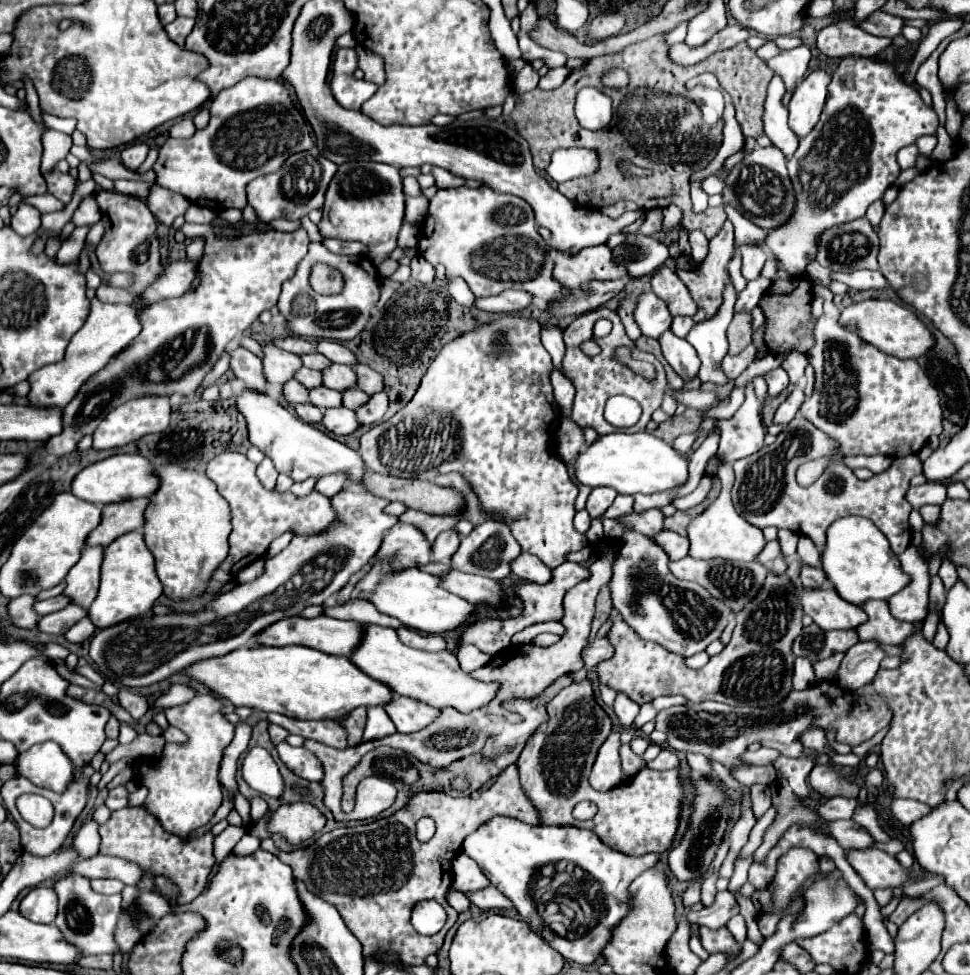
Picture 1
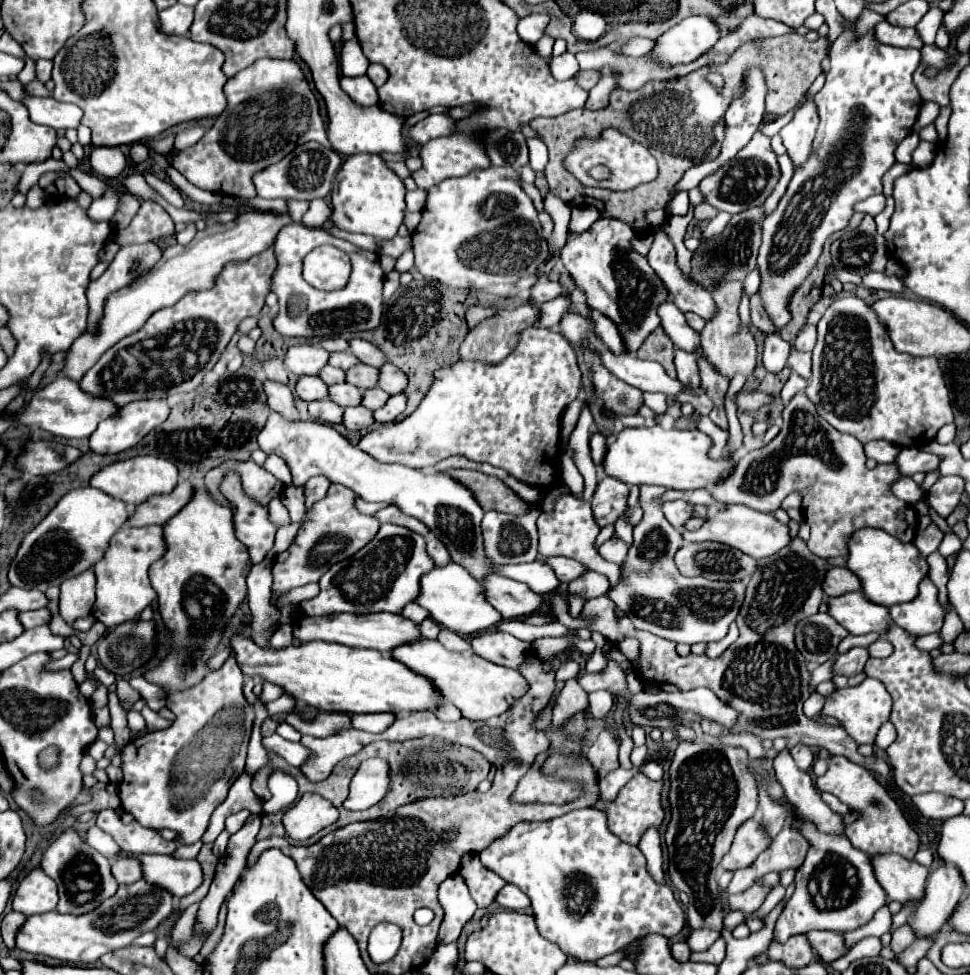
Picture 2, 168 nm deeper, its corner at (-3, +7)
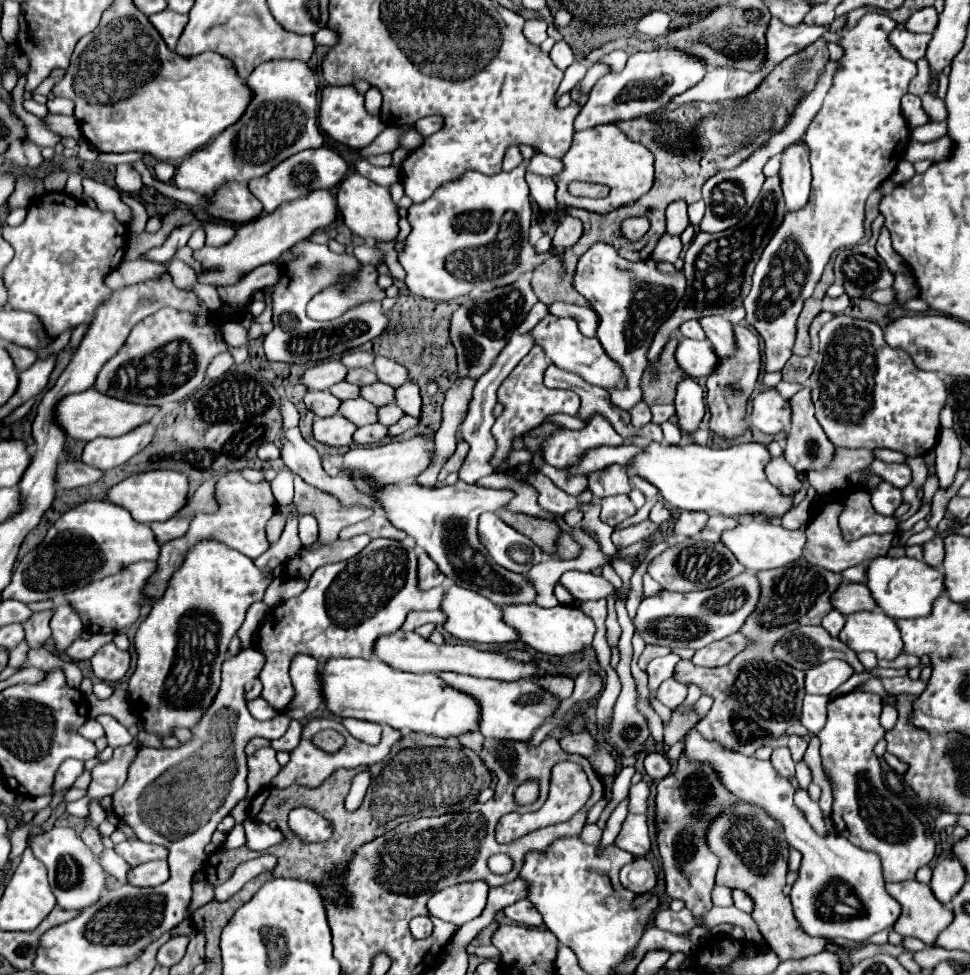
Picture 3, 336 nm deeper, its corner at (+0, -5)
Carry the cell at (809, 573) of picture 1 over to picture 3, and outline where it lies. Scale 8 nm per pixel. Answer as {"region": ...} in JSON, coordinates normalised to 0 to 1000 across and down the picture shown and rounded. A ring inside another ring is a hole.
{"region":[[[870,597],[864,603],[864,607],[858,611],[858,622],[872,632],[880,628],[891,628],[891,626],[901,628],[905,624],[893,599],[880,599],[880,597]]]}

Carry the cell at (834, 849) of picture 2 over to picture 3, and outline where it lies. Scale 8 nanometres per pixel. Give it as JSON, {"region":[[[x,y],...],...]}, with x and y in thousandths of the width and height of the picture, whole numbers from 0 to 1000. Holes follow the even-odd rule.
{"region":[[[711,747],[705,753],[705,773],[711,782],[730,784],[740,794],[746,808],[753,810],[757,816],[761,816],[767,823],[775,823],[790,829],[790,833],[796,833],[796,837],[806,843],[812,866],[827,874],[825,898],[816,909],[814,921],[819,927],[819,937],[829,956],[833,956],[835,960],[847,960],[852,964],[893,964],[899,958],[920,952],[924,948],[930,929],[911,911],[909,888],[905,878],[882,870],[864,855],[854,855],[852,859],[845,859],[831,843],[829,835],[819,827],[816,804],[796,788],[794,779],[781,779],[777,775],[767,775],[763,771],[748,769],[744,763],[728,759],[715,747]],[[866,905],[874,907],[874,925],[866,923]],[[852,917],[858,917],[860,923],[854,925]]]}

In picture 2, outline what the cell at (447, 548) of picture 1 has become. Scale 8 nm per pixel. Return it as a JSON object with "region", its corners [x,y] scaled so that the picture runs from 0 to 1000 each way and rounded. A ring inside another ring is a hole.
{"region":[[[451,552],[440,554],[440,566],[442,566],[442,570],[446,572],[448,578],[463,578],[463,574],[465,574],[465,568],[463,568],[461,560]]]}

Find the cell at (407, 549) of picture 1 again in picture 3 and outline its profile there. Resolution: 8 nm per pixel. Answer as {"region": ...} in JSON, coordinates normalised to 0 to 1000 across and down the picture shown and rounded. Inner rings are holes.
{"region":[[[390,552],[390,554],[384,554],[369,570],[351,578],[338,578],[328,583],[322,589],[318,603],[309,611],[303,611],[291,617],[293,626],[276,628],[274,638],[266,646],[268,656],[264,658],[264,665],[274,673],[274,681],[266,691],[266,697],[272,704],[270,716],[287,730],[295,728],[295,724],[303,716],[303,704],[297,693],[297,685],[303,673],[318,671],[326,675],[328,681],[334,681],[334,677],[340,677],[340,675],[381,675],[386,669],[386,658],[392,652],[406,650],[408,646],[412,646],[421,628],[454,624],[460,605],[443,605],[443,607],[431,605],[429,578],[431,576],[425,560],[419,560],[408,554]]]}

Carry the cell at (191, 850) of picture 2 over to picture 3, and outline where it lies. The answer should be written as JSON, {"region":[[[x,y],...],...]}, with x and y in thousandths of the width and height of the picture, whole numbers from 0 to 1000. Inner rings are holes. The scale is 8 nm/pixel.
{"region":[[[163,882],[163,884],[151,884],[134,892],[132,898],[136,909],[163,909],[173,903],[173,884]]]}

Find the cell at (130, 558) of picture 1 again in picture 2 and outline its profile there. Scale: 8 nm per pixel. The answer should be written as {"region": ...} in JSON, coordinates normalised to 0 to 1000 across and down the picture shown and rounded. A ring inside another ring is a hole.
{"region":[[[127,539],[114,552],[108,570],[98,578],[100,615],[96,619],[94,630],[110,644],[119,644],[121,640],[143,634],[143,630],[162,613],[162,607],[154,597],[152,585],[156,576],[160,576],[164,570],[168,570],[166,539],[147,539],[147,542]]]}

